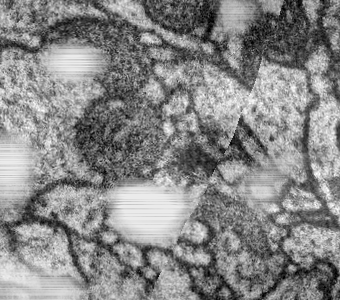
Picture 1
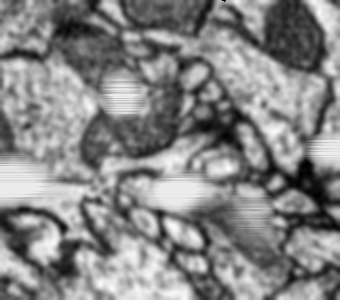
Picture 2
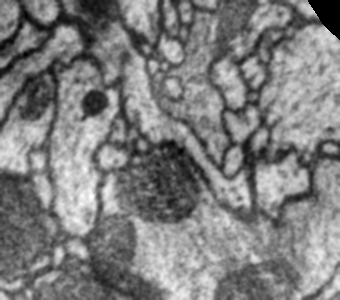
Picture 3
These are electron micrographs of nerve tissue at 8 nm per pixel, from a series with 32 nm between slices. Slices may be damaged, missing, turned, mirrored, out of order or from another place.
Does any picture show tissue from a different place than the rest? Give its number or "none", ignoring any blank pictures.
none

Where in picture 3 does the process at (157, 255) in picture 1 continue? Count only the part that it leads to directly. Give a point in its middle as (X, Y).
(224, 74)

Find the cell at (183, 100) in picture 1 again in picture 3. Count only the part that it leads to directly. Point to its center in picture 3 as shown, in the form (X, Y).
(108, 157)

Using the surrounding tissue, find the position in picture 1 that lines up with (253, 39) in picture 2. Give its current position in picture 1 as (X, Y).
(234, 70)

